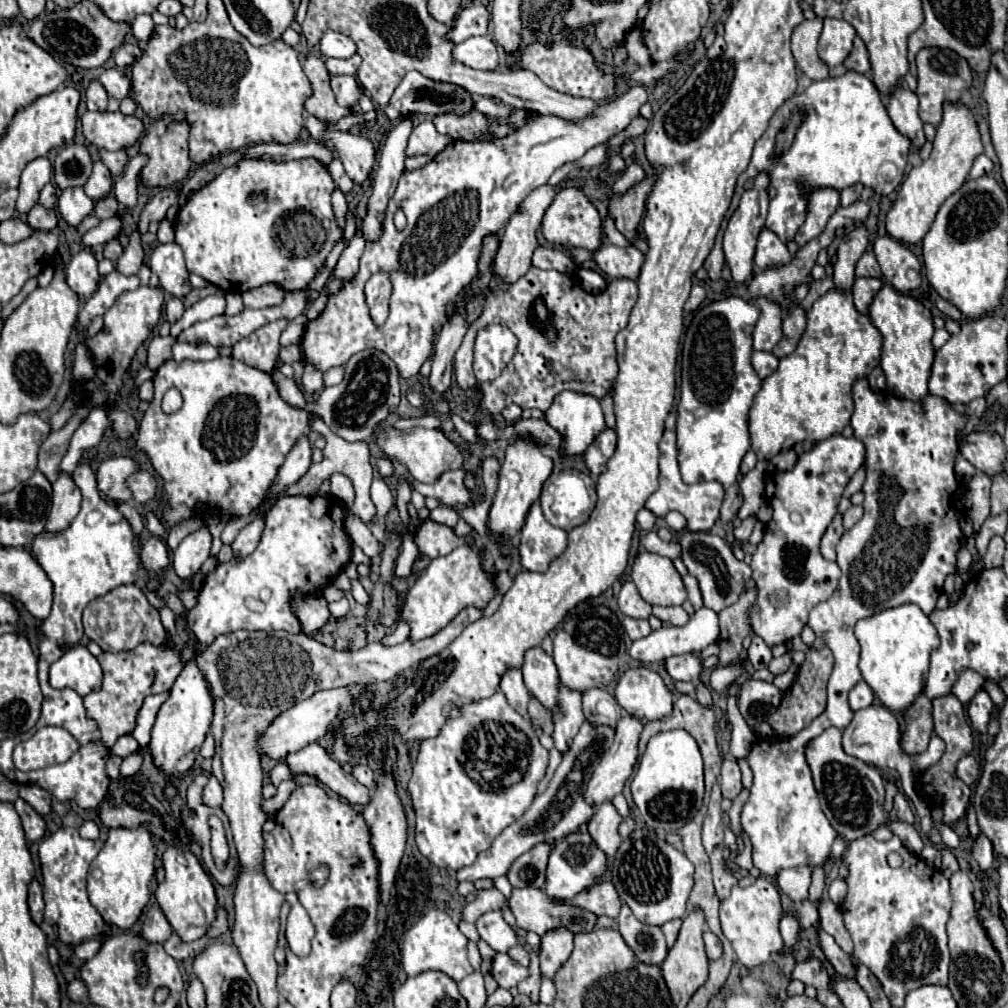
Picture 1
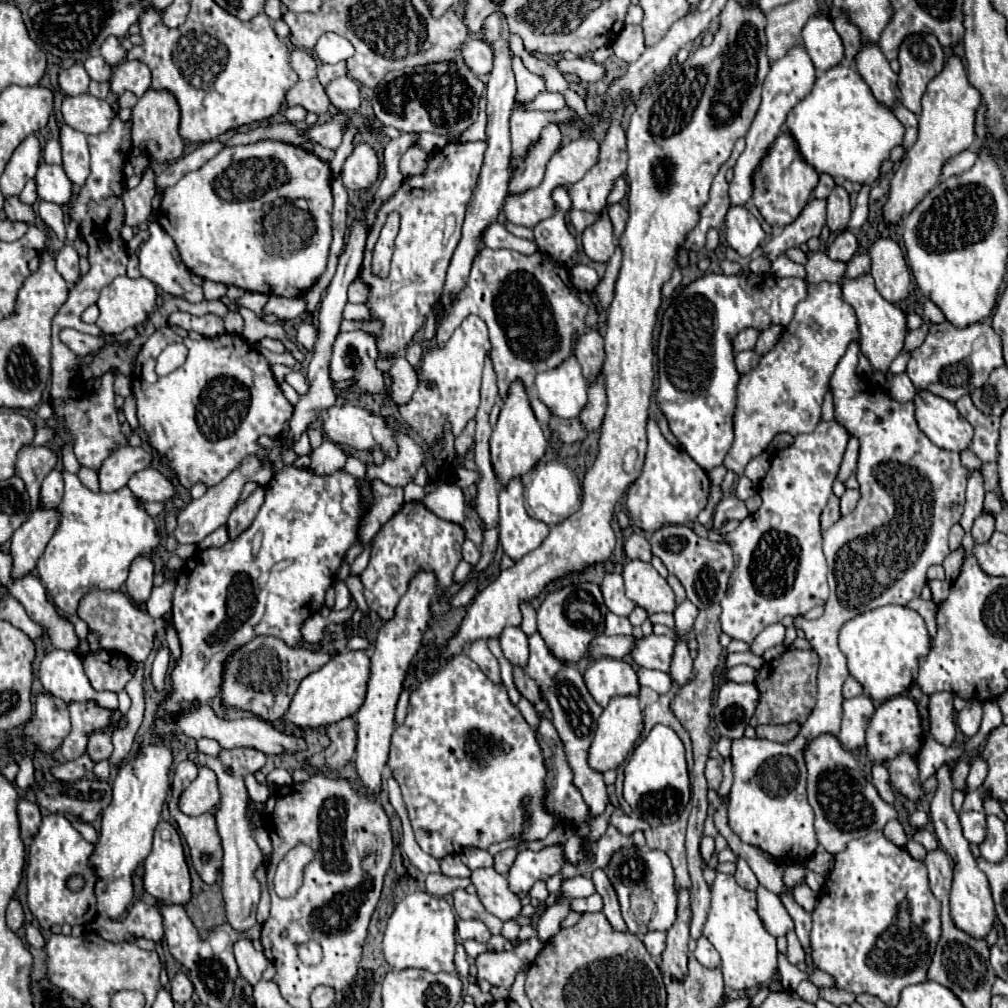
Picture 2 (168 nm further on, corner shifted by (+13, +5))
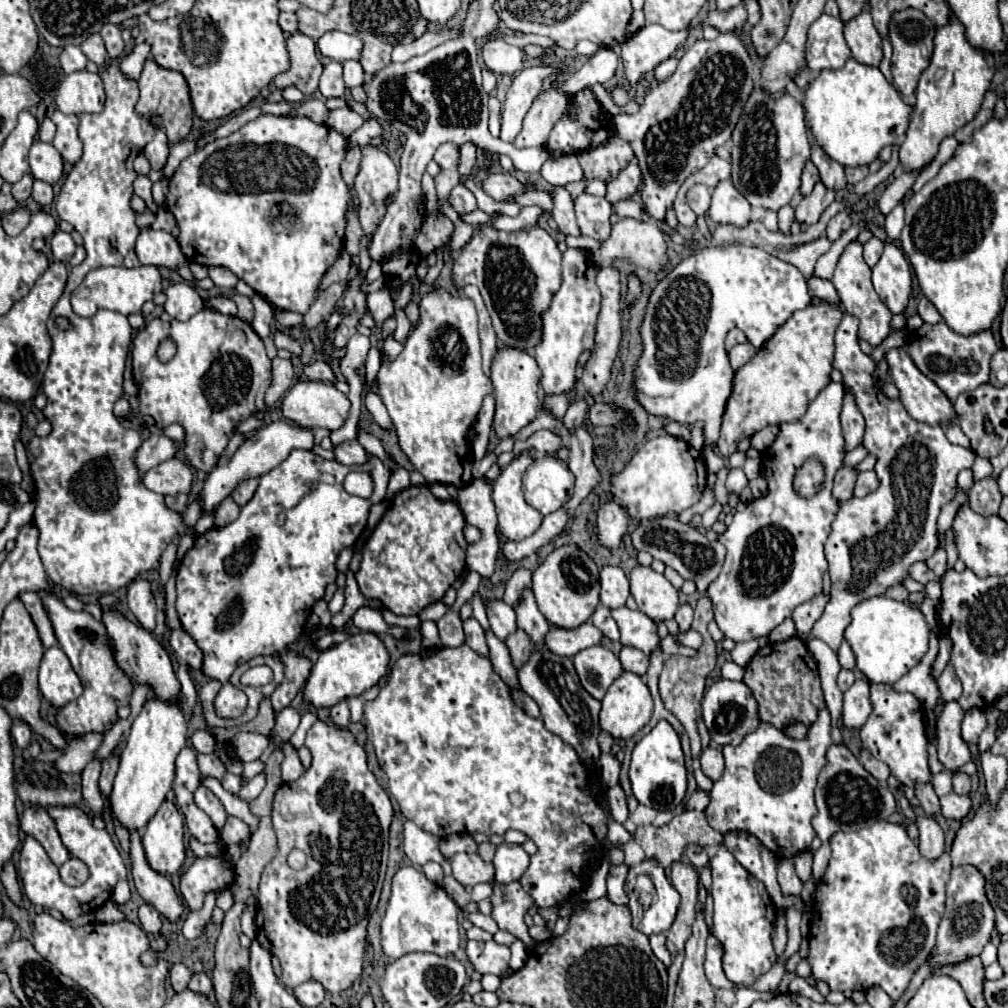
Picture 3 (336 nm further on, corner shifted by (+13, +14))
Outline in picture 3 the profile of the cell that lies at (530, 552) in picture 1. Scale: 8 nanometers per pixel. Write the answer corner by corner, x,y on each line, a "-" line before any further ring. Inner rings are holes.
522,454
514,458
494,480
492,500
498,512
498,528
508,540
524,540
532,536
540,524
542,514
526,504
522,494
522,476
532,464
532,458

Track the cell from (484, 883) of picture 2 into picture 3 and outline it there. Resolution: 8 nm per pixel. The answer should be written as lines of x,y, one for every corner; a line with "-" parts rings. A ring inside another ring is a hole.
454,854
450,864
454,878
462,886
476,886
494,878
494,866
486,864
478,854

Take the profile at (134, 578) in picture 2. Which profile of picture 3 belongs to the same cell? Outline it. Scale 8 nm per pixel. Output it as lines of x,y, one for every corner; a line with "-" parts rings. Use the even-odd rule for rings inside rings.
136,578
128,586
128,608
146,630
156,628
156,620
154,620
156,606
154,606
154,596
148,580

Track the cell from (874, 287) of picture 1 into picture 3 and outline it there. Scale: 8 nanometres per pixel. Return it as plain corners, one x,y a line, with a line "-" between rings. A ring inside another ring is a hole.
874,236
864,244
864,260
866,260
868,266
874,266
878,262
878,258
882,254
882,248
884,248
884,244

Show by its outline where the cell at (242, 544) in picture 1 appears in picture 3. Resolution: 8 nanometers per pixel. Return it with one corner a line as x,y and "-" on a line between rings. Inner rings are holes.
250,478
250,480
244,480
234,492
232,492
232,500
242,508
242,504
248,504
250,498
254,496
258,488
258,478

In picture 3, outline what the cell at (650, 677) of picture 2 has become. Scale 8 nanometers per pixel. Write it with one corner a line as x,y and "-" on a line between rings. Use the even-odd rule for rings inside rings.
628,646
622,648
622,652
620,652
618,658
620,658
622,668
626,672
634,672
638,676
644,676
646,674
646,668
650,664
650,660
648,660
648,656
644,652
640,652
636,648
628,648

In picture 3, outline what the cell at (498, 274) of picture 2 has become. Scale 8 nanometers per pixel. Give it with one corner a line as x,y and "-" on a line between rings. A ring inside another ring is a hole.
486,224
462,248
460,256
456,256
452,266
452,282
458,292
462,292
466,284
478,286
500,344
524,350
534,356
534,348
542,342
542,312
550,308
554,292
558,292
562,286
562,252
558,250
556,240
544,228
534,228
530,232
502,232

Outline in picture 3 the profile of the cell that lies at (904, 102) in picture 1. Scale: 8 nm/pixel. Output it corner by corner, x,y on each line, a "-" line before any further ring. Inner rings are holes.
864,10
860,16
844,24
844,36
852,50
852,58
866,66
880,66
884,52
882,52
882,38
872,24
872,16

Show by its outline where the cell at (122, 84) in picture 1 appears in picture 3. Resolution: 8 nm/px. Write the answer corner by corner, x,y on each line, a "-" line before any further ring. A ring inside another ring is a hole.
100,34
88,36
84,40
84,44
82,44
82,52
88,56
88,60
98,64
100,68
104,66
104,62
106,62
106,48
104,48
104,42
102,42

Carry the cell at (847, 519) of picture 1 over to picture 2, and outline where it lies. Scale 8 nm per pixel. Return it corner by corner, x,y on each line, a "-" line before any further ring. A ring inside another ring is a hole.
846,489
844,495
840,497
840,509
842,509
842,513
846,515
846,513
854,511
858,499
860,499
860,491
858,489

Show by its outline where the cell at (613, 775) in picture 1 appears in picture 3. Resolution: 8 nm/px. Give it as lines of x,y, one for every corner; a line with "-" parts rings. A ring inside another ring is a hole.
624,672
620,678
612,682
606,696
602,698
600,728
602,732
610,734
614,740
628,740
648,724
650,716
652,716
652,696
650,696
648,686
642,682
638,674

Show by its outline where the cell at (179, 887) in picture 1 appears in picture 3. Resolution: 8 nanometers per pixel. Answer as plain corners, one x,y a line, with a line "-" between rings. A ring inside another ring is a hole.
164,802
156,816
148,822
142,846
150,868
164,876
180,874
186,858
184,850
184,818
172,802

